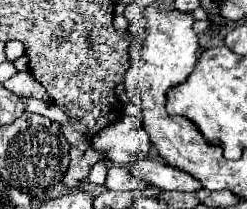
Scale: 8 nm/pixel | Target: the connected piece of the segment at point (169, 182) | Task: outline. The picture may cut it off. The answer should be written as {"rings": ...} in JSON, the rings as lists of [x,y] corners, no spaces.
{"rings":[[[138,160],[132,166],[132,174],[138,180],[146,180],[150,186],[156,186],[160,190],[178,190],[178,192],[198,192],[202,184],[194,180],[194,176],[182,172],[180,168],[174,168],[170,164],[158,162],[158,160]]]}

